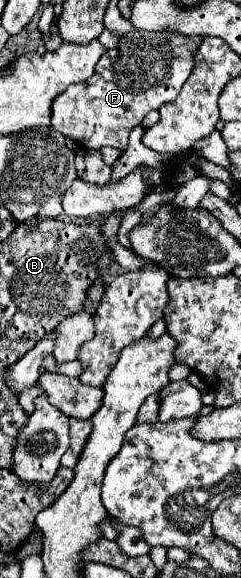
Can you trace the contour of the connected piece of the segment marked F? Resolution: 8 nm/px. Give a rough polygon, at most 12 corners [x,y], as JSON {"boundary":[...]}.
{"boundary":[[130,31],[52,103],[80,147],[126,149],[204,37]]}

